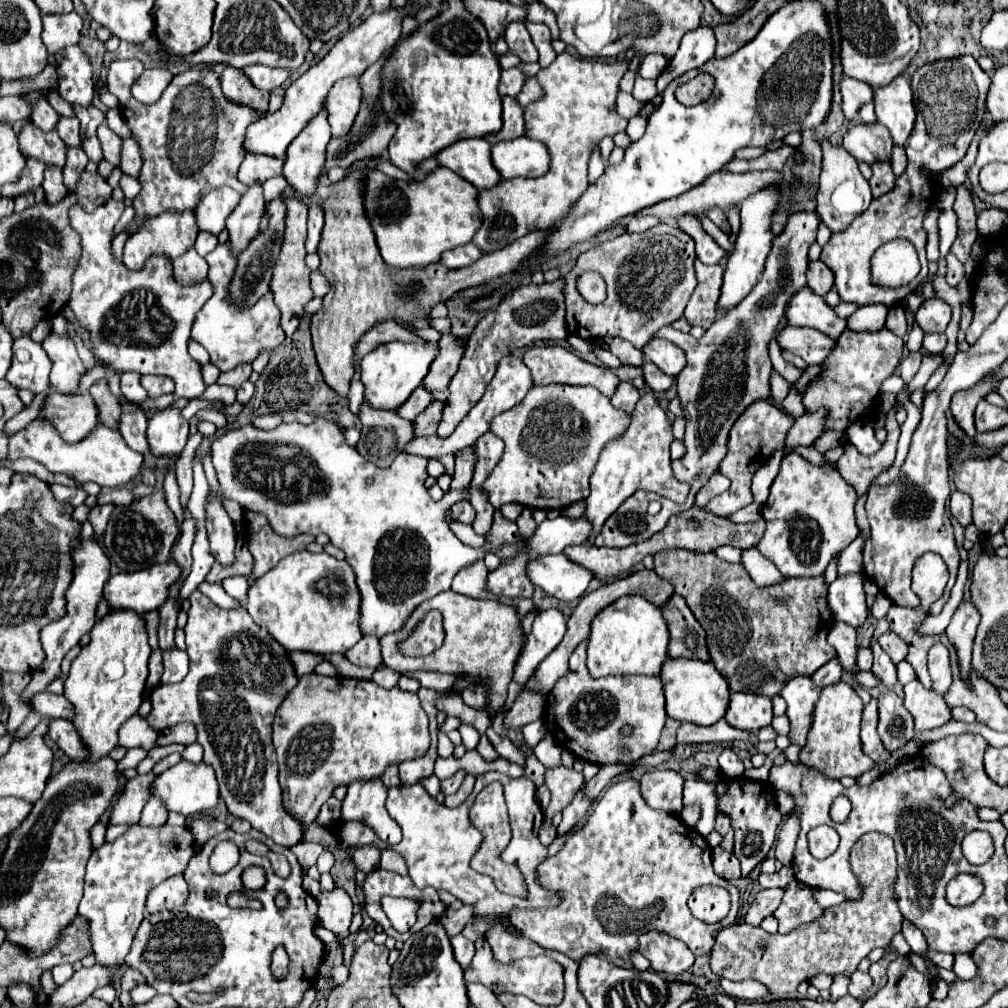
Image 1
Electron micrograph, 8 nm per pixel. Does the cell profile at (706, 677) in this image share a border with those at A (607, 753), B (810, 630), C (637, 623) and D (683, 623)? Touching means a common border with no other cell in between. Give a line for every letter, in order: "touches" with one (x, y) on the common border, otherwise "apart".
A: touches (664, 696)
B: touches (721, 675)
C: touches (662, 665)
D: touches (689, 658)

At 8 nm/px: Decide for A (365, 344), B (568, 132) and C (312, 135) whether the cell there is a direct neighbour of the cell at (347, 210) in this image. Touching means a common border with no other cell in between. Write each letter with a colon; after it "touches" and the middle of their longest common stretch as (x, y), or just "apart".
A: touches (365, 332)
B: touches (517, 239)
C: touches (315, 190)

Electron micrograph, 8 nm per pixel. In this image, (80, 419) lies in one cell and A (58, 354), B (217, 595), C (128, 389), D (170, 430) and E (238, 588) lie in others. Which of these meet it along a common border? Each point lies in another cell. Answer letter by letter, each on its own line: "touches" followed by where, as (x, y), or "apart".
A: touches (65, 393)
B: apart
C: apart
D: apart
E: apart

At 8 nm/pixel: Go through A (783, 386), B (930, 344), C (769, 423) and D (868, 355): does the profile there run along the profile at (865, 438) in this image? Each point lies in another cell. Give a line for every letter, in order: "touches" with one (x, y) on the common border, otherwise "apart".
A: apart
B: apart
C: apart
D: touches (857, 422)

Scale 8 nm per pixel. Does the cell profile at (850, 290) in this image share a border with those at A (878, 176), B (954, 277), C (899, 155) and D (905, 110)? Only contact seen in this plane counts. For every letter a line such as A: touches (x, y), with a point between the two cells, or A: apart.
A: touches (888, 191)
B: apart
C: touches (906, 161)
D: touches (915, 113)

